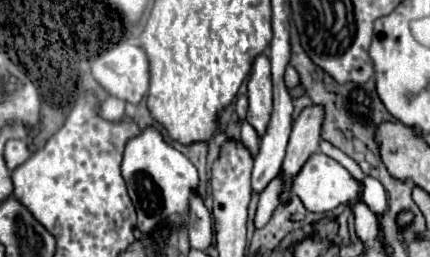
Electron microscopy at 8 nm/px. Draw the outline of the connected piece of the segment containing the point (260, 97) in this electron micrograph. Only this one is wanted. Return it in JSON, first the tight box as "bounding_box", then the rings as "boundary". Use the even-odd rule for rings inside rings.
{"bounding_box":[248,54,272,136],"boundary":[[[262,54],[254,60],[252,76],[248,82],[248,122],[254,126],[258,136],[266,134],[272,114],[272,78],[270,78],[270,60]]]}

